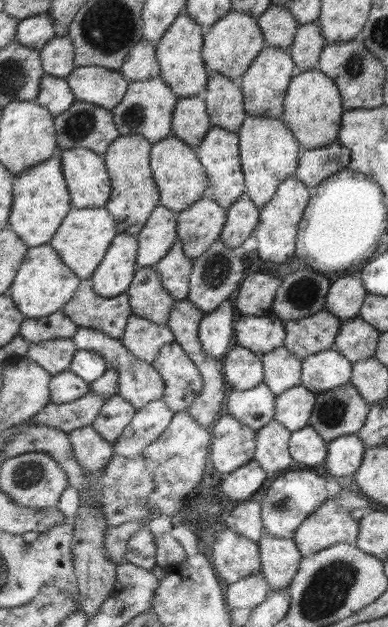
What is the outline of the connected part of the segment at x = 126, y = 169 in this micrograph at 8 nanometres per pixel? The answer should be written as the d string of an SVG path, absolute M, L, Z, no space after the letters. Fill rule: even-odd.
M141 134L120 135L109 147L108 152L103 155L113 187L112 196L105 207L113 218L116 218L119 233L137 236L148 224L152 212L160 205L160 187L154 178L152 169L153 145Z

